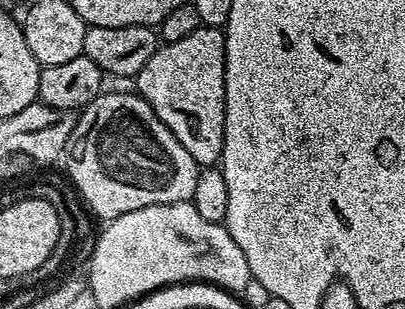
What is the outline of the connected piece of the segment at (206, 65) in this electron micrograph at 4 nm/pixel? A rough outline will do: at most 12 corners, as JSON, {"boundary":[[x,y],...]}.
{"boundary":[[225,34],[162,43],[136,91],[198,166],[225,141]]}

